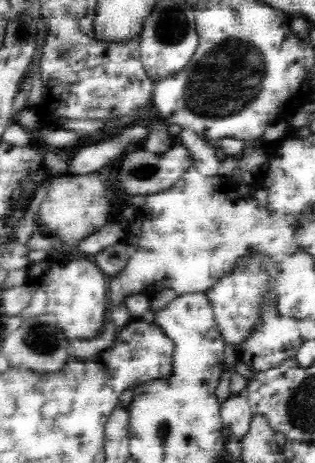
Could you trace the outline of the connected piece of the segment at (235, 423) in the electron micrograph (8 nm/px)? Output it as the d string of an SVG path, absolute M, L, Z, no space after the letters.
M247 394L225 399L220 416L224 428L229 429L230 437L237 442L241 442L247 435L254 416L248 404Z

